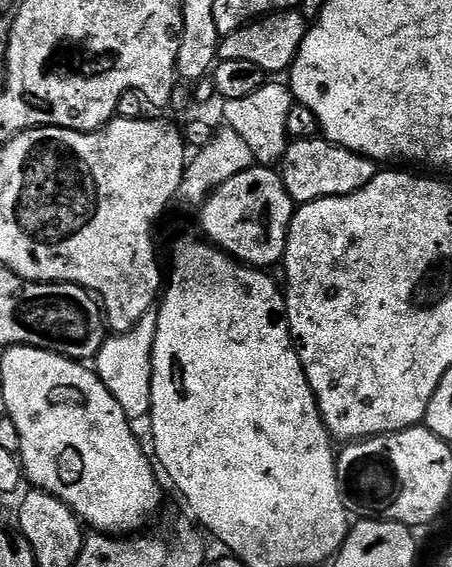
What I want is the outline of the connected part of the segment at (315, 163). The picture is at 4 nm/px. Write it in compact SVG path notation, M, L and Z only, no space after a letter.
M319 136L292 141L283 153L282 166L283 183L297 204L352 194L365 188L365 184L372 182L377 173L376 163L370 158L341 148Z

